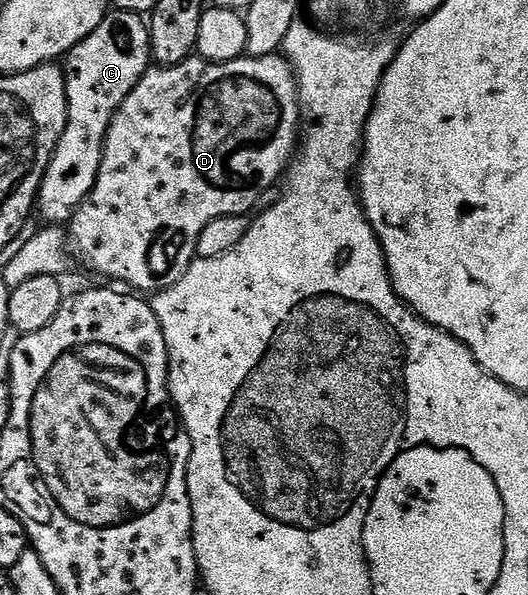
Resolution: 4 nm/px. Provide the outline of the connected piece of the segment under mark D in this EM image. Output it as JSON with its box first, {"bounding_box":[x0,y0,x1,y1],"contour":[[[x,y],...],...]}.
{"bounding_box":[69,54,301,292],"contour":[[[270,54],[261,58],[244,56],[232,62],[207,62],[204,58],[192,56],[176,66],[152,65],[143,73],[143,79],[129,92],[129,96],[121,104],[121,108],[113,116],[111,127],[105,140],[101,168],[97,176],[97,184],[93,184],[93,192],[83,201],[78,212],[69,223],[69,242],[79,249],[81,257],[87,261],[91,270],[104,274],[107,278],[116,278],[124,282],[124,287],[135,292],[151,290],[158,292],[167,290],[191,266],[197,257],[195,249],[199,246],[199,237],[206,232],[207,226],[214,224],[218,218],[231,218],[234,214],[247,214],[255,206],[255,201],[274,184],[284,177],[285,171],[292,165],[296,157],[295,145],[301,142],[301,107],[299,105],[299,83],[295,80],[295,72],[286,57]]]}

